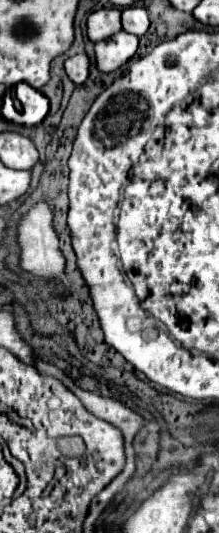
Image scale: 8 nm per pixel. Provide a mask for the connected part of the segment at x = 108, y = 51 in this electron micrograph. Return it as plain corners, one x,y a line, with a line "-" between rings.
126,31
116,33
112,39
96,43
96,65
100,71
110,73
122,67
138,49
138,37

